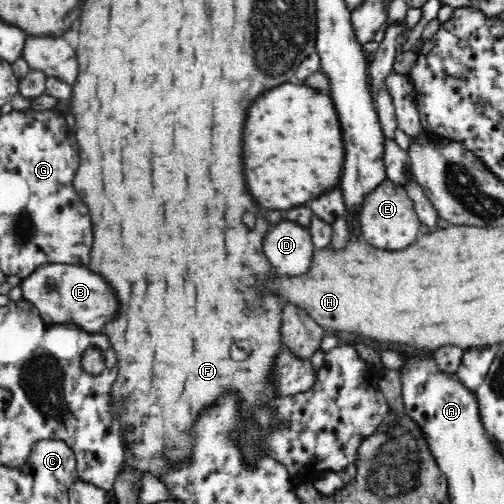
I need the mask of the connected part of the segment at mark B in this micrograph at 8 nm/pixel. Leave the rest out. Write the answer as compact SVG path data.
M45 264L20 282L23 299L33 304L47 323L72 323L87 333L104 333L105 326L118 316L114 290L89 267L73 264Z

